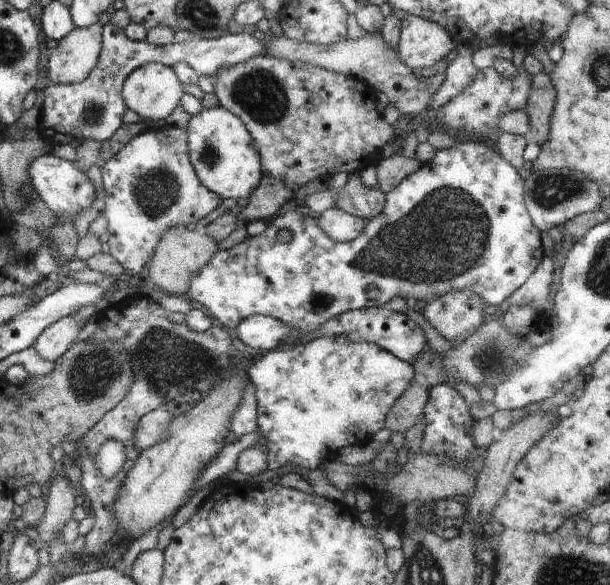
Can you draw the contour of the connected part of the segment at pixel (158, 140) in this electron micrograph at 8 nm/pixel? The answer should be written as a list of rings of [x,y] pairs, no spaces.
[[[168,126],[162,131],[146,129],[130,139],[101,169],[105,191],[105,209],[102,214],[107,219],[107,229],[110,231],[110,254],[131,275],[141,273],[167,229],[191,225],[209,215],[223,201],[217,193],[209,191],[199,181],[189,159],[188,133],[179,127]]]

